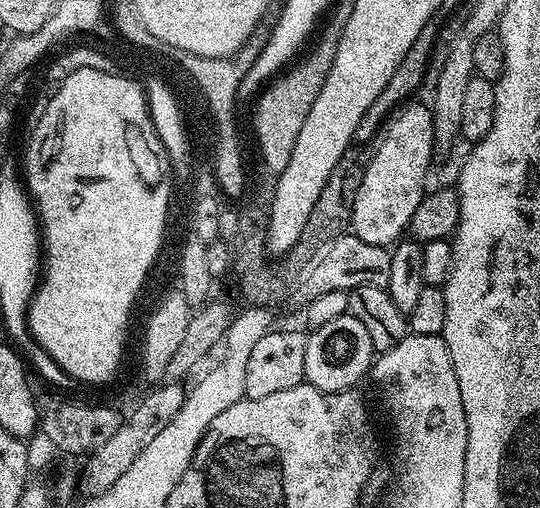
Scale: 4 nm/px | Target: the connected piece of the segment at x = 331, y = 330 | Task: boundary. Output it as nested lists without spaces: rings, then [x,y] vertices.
[[[350,313],[336,316],[336,320],[324,324],[306,339],[305,381],[317,390],[323,390],[326,394],[357,387],[359,385],[357,382],[365,374],[367,377],[371,373],[375,357],[376,351],[367,330],[364,329],[364,324],[360,324],[360,320],[356,320],[356,316]]]

